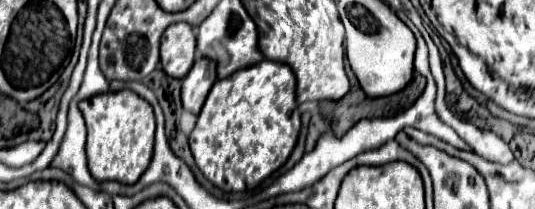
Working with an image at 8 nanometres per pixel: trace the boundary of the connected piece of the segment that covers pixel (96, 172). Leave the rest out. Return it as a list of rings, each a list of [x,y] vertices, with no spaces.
[[[132,90],[104,92],[80,102],[80,112],[84,114],[88,128],[88,166],[98,182],[118,180],[124,184],[134,184],[142,172],[148,168],[154,146],[154,110]]]

